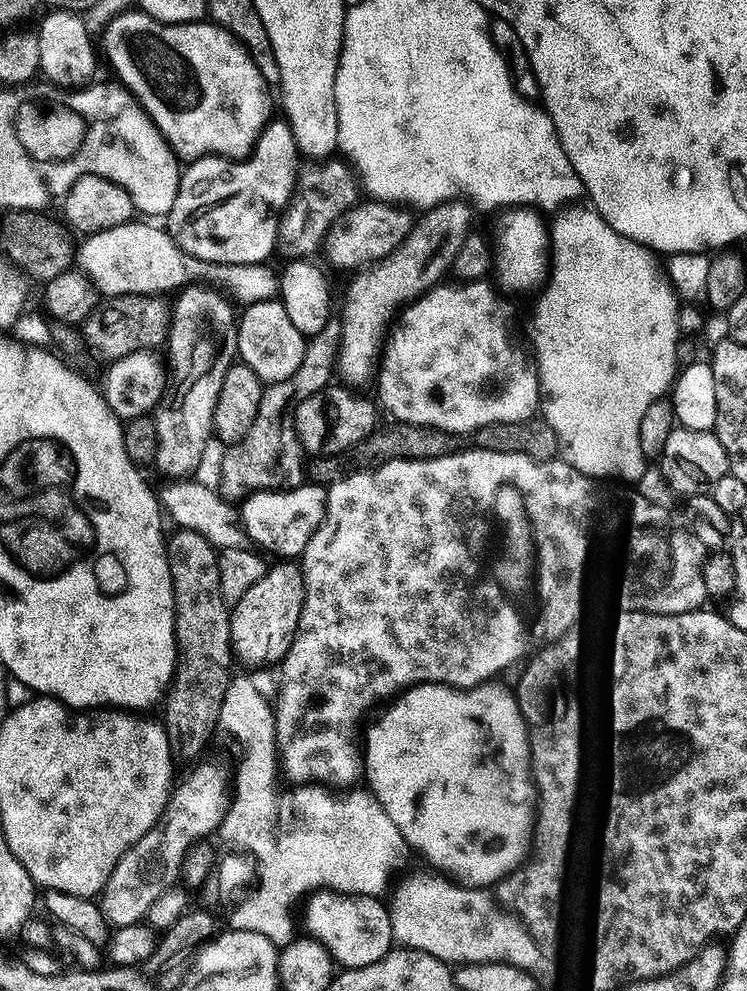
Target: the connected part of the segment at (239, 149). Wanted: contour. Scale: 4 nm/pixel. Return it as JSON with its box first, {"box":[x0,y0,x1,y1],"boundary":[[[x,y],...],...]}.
{"box":[98,10,268,162],"boundary":[[[125,10],[109,19],[108,24],[104,28],[104,37],[99,37],[98,44],[102,49],[102,56],[112,63],[112,68],[116,71],[115,79],[119,81],[124,88],[128,90],[134,97],[136,103],[143,109],[145,115],[152,120],[152,125],[163,136],[165,143],[172,149],[176,159],[181,162],[191,162],[200,160],[204,156],[227,156],[229,158],[243,158],[248,155],[251,148],[255,144],[257,137],[264,124],[267,123],[268,117],[268,96],[266,85],[259,68],[253,63],[247,49],[239,40],[225,31],[224,28],[219,28],[211,22],[197,22],[194,24],[163,24],[161,20],[156,20],[153,16],[148,16],[145,12],[139,10]]]}

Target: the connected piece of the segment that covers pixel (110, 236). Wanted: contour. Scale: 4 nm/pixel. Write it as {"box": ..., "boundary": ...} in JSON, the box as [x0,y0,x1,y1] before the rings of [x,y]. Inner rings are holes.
{"box":[74,220,279,305],"boundary":[[[131,220],[122,223],[121,226],[111,227],[110,230],[89,233],[83,240],[81,246],[77,247],[74,264],[79,273],[84,276],[94,290],[99,295],[106,298],[113,296],[151,296],[164,294],[170,290],[177,291],[182,288],[190,279],[197,279],[198,274],[202,273],[208,278],[209,283],[215,284],[222,289],[231,299],[243,305],[250,305],[258,301],[273,299],[279,293],[279,281],[277,273],[268,268],[266,264],[210,264],[203,260],[198,260],[192,255],[182,251],[167,229],[156,227],[152,222],[141,220]]]}

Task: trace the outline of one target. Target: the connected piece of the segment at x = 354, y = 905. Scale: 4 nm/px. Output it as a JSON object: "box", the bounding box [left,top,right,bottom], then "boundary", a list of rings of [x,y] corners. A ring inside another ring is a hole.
{"box":[303,890,394,969],"boundary":[[[321,890],[311,895],[303,908],[307,935],[326,946],[341,969],[370,966],[370,962],[378,962],[378,958],[391,952],[394,947],[391,914],[383,899],[374,896],[341,896]]]}

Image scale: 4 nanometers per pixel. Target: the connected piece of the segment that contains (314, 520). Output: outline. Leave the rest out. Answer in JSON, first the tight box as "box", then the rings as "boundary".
{"box":[238,482,325,558],"boundary":[[[311,482],[297,488],[252,490],[243,497],[244,505],[238,508],[238,521],[245,537],[257,549],[273,552],[276,558],[296,558],[303,553],[306,542],[310,542],[314,530],[323,520],[325,499],[325,489]]]}

